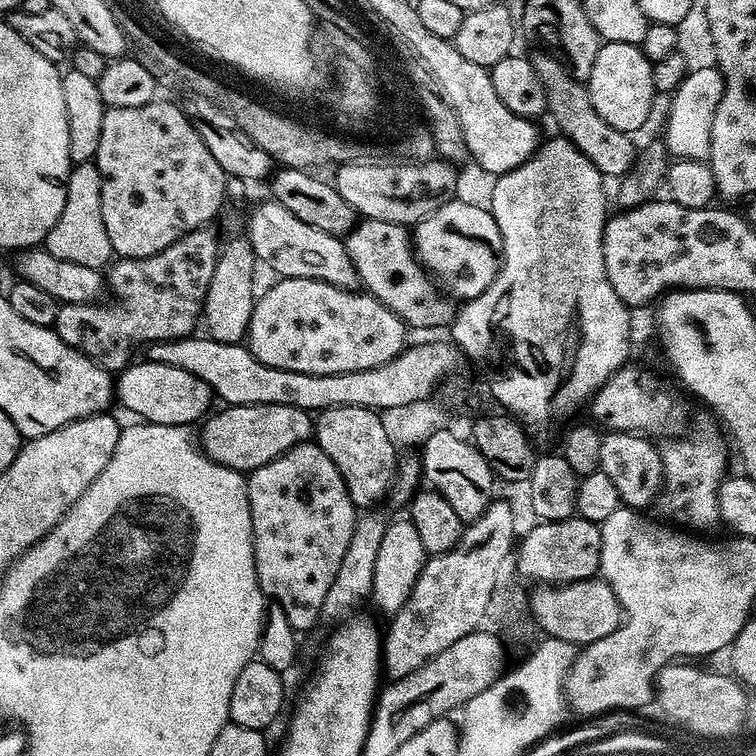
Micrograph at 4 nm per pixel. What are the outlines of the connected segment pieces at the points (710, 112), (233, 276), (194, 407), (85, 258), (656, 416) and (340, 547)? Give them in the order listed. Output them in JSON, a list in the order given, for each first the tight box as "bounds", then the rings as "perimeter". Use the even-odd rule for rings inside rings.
[{"bounds":[662,67,724,160],"perimeter":[[[693,67],[670,96],[672,105],[668,108],[668,125],[662,143],[673,157],[681,160],[707,160],[710,154],[710,126],[724,93],[724,76],[719,67],[711,67]]]},{"bounds":[202,235,258,344],"perimeter":[[[247,235],[232,236],[228,241],[225,239],[221,243],[220,256],[216,260],[208,283],[208,293],[204,299],[202,313],[203,327],[208,327],[205,329],[212,339],[227,344],[238,344],[247,337],[252,311],[258,299],[256,268],[258,269],[258,261]]]},{"bounds":[114,359,214,426],"perimeter":[[[141,359],[140,364],[136,363],[129,363],[114,380],[115,399],[126,411],[136,415],[133,417],[162,426],[192,426],[192,423],[195,425],[209,415],[214,393],[210,385],[202,382],[202,378],[186,370],[178,370],[178,366],[166,366],[162,362]]]},{"bounds":[43,162,113,269],"perimeter":[[[95,162],[75,165],[68,173],[66,202],[62,206],[62,214],[48,231],[43,247],[54,254],[54,258],[78,262],[81,266],[91,268],[103,269],[113,259],[110,238],[106,234],[106,222],[102,222],[102,178]]]},{"bounds":[590,362,688,438],"perimeter":[[[629,362],[618,369],[604,385],[599,388],[590,401],[591,419],[597,425],[605,424],[605,429],[613,432],[635,432],[656,438],[664,433],[672,436],[685,431],[684,423],[688,420],[688,412],[676,392],[668,388],[664,380],[659,380],[648,368],[639,368],[635,362]]]},{"bounds":[246,442,358,634],"perimeter":[[[305,442],[294,446],[290,450],[286,450],[286,454],[282,454],[270,462],[266,462],[266,466],[258,466],[252,472],[247,473],[246,479],[248,482],[250,518],[252,519],[254,566],[256,567],[256,577],[260,583],[260,589],[263,590],[265,597],[267,597],[271,603],[277,604],[285,611],[290,626],[294,628],[297,633],[303,634],[307,628],[314,627],[320,620],[322,602],[326,602],[326,594],[330,590],[331,584],[334,582],[334,574],[338,574],[338,566],[342,566],[342,558],[346,558],[346,548],[350,546],[350,540],[356,529],[358,509],[356,505],[352,503],[352,499],[348,493],[348,487],[342,478],[342,474],[338,470],[338,466],[334,466],[334,462],[330,462],[328,455],[326,455],[315,442]]]}]

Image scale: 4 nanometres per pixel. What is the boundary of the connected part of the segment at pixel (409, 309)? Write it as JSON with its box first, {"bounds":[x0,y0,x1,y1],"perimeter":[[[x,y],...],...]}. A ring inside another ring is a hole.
{"bounds":[344,219,458,329],"perimeter":[[[361,219],[348,233],[344,245],[368,295],[382,301],[409,329],[447,329],[455,320],[458,308],[453,297],[428,275],[416,257],[413,237],[405,225]]]}

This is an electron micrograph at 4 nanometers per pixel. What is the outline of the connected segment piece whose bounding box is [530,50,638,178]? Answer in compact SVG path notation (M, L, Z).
M536 50L530 56L534 66L534 74L538 74L542 82L542 90L546 90L546 102L548 103L547 115L552 116L554 123L560 127L559 135L569 140L594 166L600 175L605 178L619 178L631 172L638 155L637 145L632 145L633 137L622 130L614 130L598 110L594 110L594 102L590 102L590 94L587 87L581 81L575 80L562 66L562 62L554 59L550 53Z

